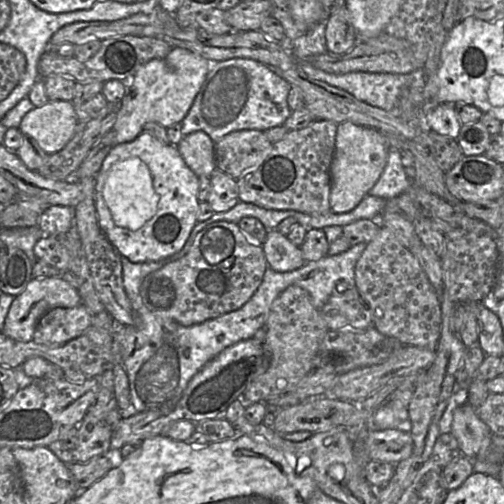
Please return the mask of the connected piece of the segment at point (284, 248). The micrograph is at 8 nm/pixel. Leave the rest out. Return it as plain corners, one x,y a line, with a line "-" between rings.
277,229
270,230
262,245
268,267
277,272
290,272
307,264
300,247
293,245

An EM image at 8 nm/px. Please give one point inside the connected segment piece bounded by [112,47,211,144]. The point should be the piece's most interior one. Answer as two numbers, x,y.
163,90

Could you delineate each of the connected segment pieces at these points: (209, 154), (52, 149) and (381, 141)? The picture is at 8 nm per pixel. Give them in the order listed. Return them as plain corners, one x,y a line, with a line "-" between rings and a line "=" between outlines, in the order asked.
203,131
183,137
178,151
186,165
198,176
210,177
216,170
215,143
=
48,101
40,108
34,108
23,118
20,131
24,136
34,138
42,150
47,154
54,154
61,151
74,136
78,124
77,114
72,101
=
351,122
338,124
335,154
331,165
331,211
337,214
355,209
379,180
388,160
390,146
380,131

